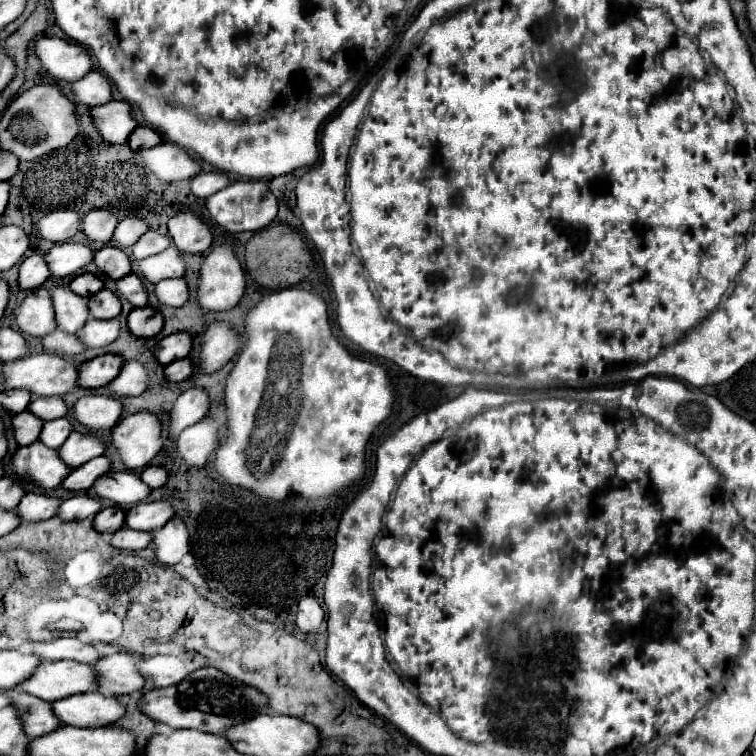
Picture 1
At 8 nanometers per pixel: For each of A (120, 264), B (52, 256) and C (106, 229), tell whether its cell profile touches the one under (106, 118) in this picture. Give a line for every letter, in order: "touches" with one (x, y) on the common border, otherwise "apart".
A: apart
B: apart
C: apart

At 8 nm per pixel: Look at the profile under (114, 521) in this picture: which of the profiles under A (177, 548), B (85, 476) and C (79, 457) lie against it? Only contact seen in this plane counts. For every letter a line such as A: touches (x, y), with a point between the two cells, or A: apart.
A: apart
B: apart
C: apart

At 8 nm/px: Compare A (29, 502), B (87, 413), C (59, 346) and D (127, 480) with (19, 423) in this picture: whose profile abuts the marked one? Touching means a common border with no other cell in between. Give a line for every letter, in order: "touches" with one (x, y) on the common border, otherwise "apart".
A: apart
B: apart
C: apart
D: apart

